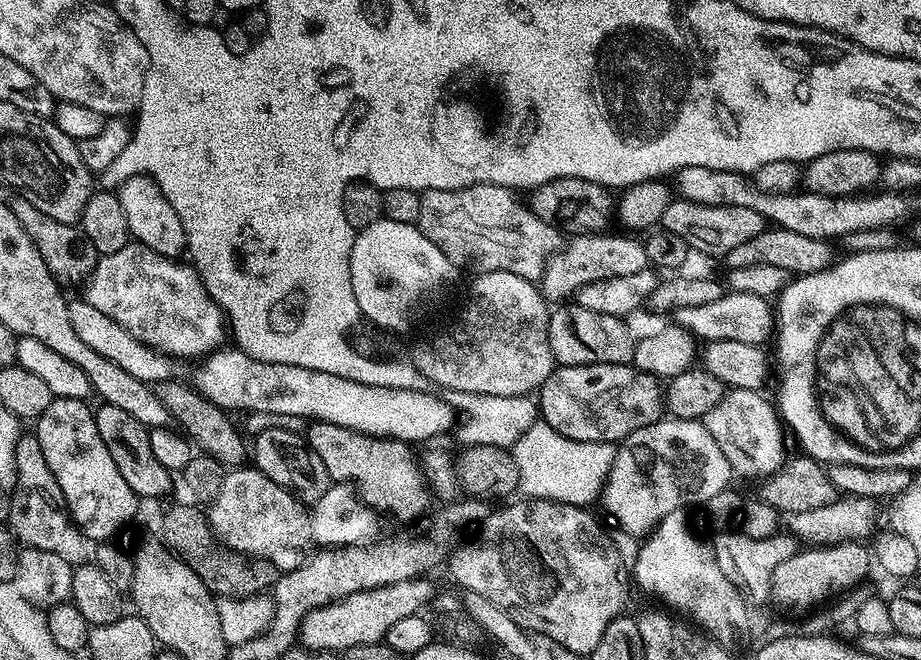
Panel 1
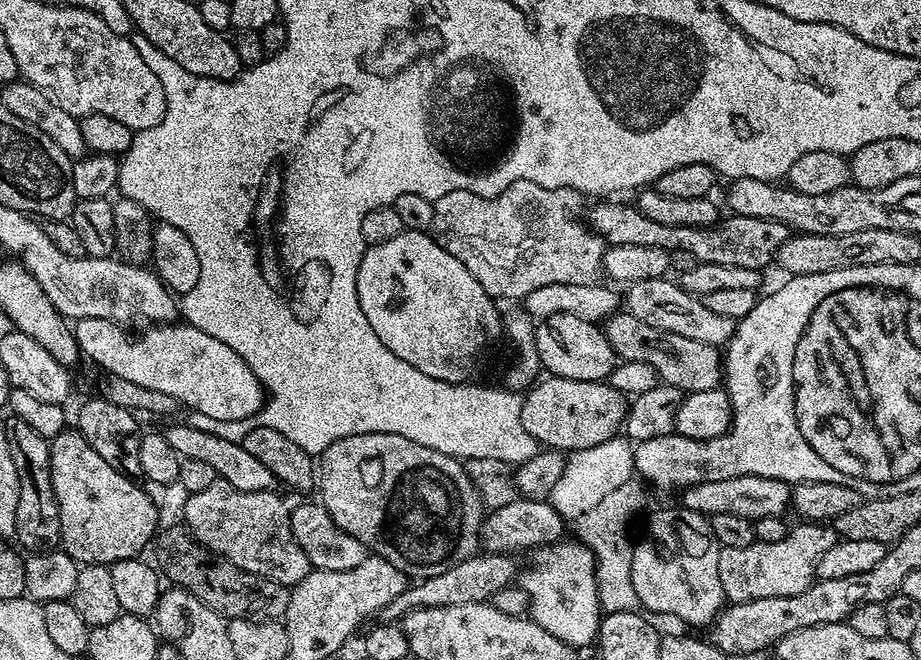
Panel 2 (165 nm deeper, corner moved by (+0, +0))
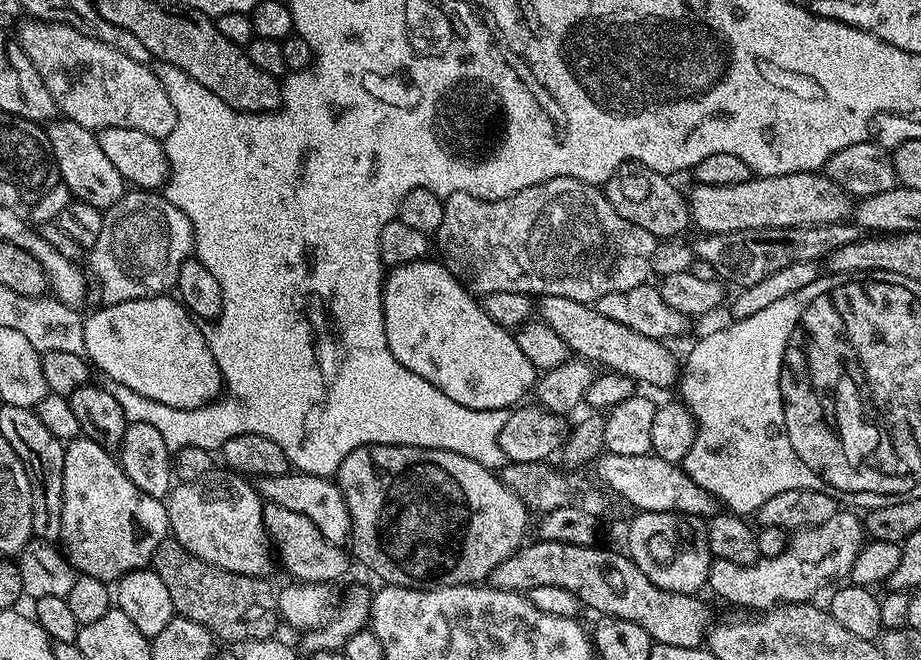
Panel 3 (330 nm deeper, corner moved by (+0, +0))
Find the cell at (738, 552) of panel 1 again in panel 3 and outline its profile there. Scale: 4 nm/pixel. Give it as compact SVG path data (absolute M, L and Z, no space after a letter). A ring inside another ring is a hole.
M838 510L834 518L813 528L802 528L789 539L786 550L778 558L761 558L755 564L738 566L738 562L713 559L708 571L707 587L728 604L737 604L740 610L767 610L781 604L802 604L811 601L831 580L843 581L851 573L854 558L863 550L866 533L861 517L852 510Z

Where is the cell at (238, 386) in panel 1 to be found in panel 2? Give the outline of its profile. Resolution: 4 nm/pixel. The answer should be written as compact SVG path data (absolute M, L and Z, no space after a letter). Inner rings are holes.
M82 318L75 321L74 331L76 341L81 353L88 356L109 376L126 378L130 382L138 382L146 390L159 390L161 394L170 394L185 409L191 410L195 415L205 416L211 420L222 422L234 422L245 420L256 416L263 408L266 399L264 385L250 370L250 366L226 342L218 342L218 338L210 338L202 330L187 322L169 322L159 326L148 326L137 336L131 336L128 330L114 320L103 320L102 318Z

